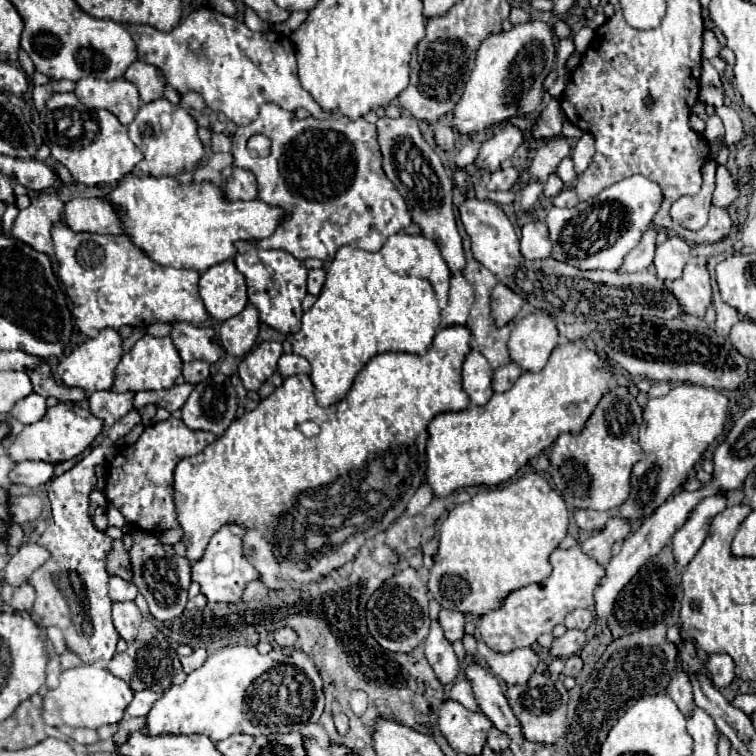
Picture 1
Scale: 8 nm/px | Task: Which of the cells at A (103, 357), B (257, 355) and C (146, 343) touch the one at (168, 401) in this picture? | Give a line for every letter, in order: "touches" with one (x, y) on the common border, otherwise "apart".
A: apart
B: apart
C: touches (154, 390)

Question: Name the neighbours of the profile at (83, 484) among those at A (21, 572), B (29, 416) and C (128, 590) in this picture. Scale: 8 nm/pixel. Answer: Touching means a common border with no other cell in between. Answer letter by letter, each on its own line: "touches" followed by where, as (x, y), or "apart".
A: touches (43, 562)
B: apart
C: touches (108, 591)

